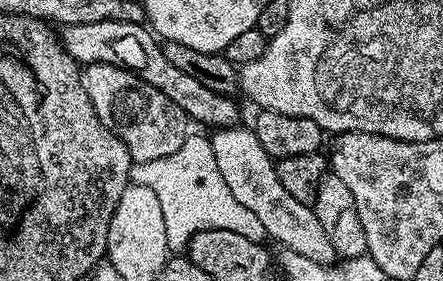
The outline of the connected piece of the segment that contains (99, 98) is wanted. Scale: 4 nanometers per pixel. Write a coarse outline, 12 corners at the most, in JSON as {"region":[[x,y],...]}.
{"region":[[89,64],[97,118],[135,164],[174,154],[187,115],[135,72]]}

